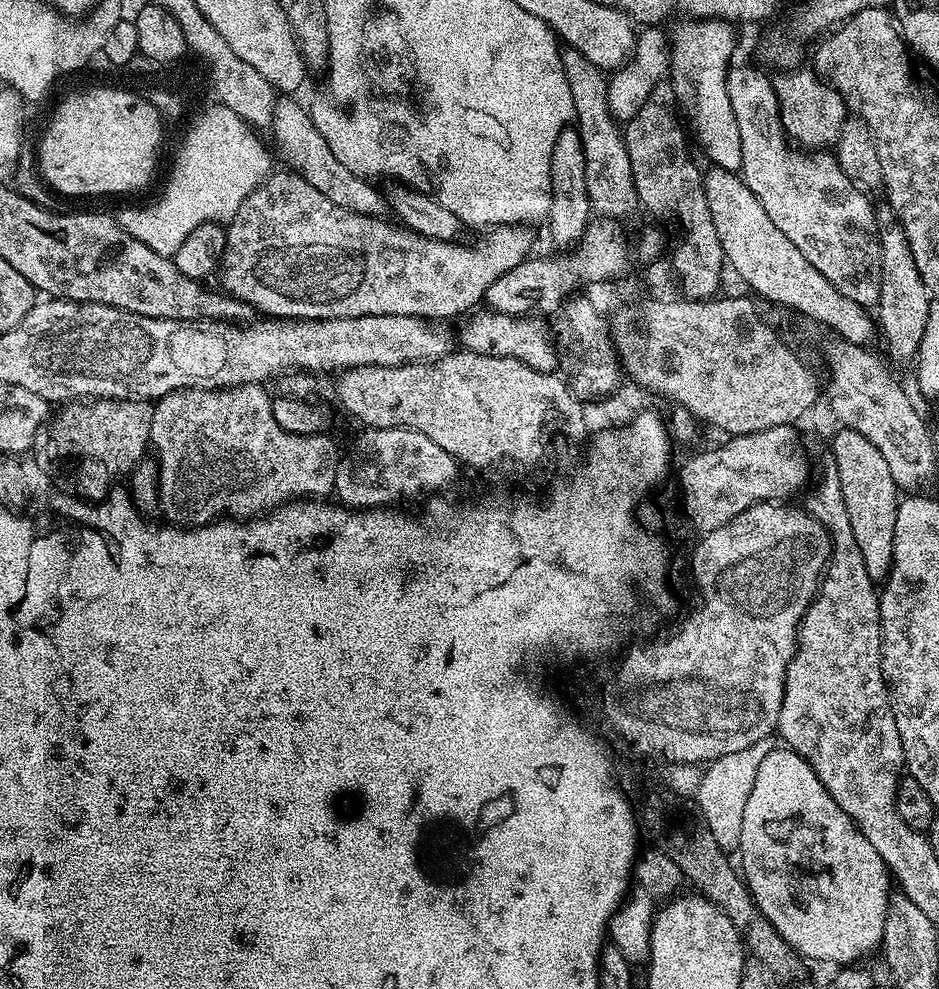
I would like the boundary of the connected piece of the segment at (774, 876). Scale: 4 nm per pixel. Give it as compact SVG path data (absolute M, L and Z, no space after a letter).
M776 746L772 752L766 754L766 758L758 766L753 789L750 790L749 797L746 798L746 808L742 813L742 830L738 856L740 856L738 864L742 869L742 876L748 885L749 891L752 892L761 914L773 924L785 942L803 957L808 960L809 958L812 960L825 960L828 964L836 964L832 966L852 966L857 962L863 961L860 960L863 956L868 956L872 951L877 951L881 947L883 924L886 922L890 895L890 888L888 888L888 884L890 885L889 870L882 862L878 850L874 850L874 846L870 846L870 842L866 842L866 838L860 833L853 820L840 809L838 802L834 802L834 798L822 786L822 782L814 774L814 770L809 766L808 761L803 760L800 755L787 746Z

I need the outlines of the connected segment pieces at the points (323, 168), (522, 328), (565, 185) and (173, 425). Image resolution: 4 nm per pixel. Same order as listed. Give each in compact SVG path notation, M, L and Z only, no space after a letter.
M280 98L276 102L274 131L276 130L276 148L284 155L284 160L289 169L297 176L306 178L314 190L326 194L330 202L342 206L354 214L367 216L387 217L390 212L385 193L380 193L375 188L371 179L356 176L338 158L334 158L330 146L326 146L326 138L318 134L318 126L314 126L313 113L308 112L300 104L295 104L292 98Z
M491 310L483 311L477 311L475 315L468 318L473 318L473 320L465 319L463 321L463 323L465 322L464 329L461 330L460 336L458 332L459 343L461 340L464 343L461 345L467 351L486 354L487 356L518 358L522 362L526 362L526 366L530 366L539 372L557 371L556 352L558 353L558 348L554 343L553 337L550 335L549 325L547 328L540 321L543 319L533 318L532 316L507 316L506 314L498 314Z
M575 127L558 132L558 142L550 154L551 206L546 217L550 238L557 249L566 250L579 243L590 223L592 209L586 188L584 148Z
M240 384L236 388L217 388L209 390L203 386L193 386L172 390L168 395L155 401L152 409L152 425L150 426L150 448L154 454L154 460L160 469L160 509L162 516L172 526L187 526L198 528L201 524L210 524L219 519L220 514L228 513L232 518L256 518L261 514L268 514L277 508L298 499L326 498L329 497L336 485L337 470L342 455L341 449L336 449L334 441L328 434L315 436L293 436L291 432L284 432L278 426L272 409L273 397L268 396L267 387L264 384Z

